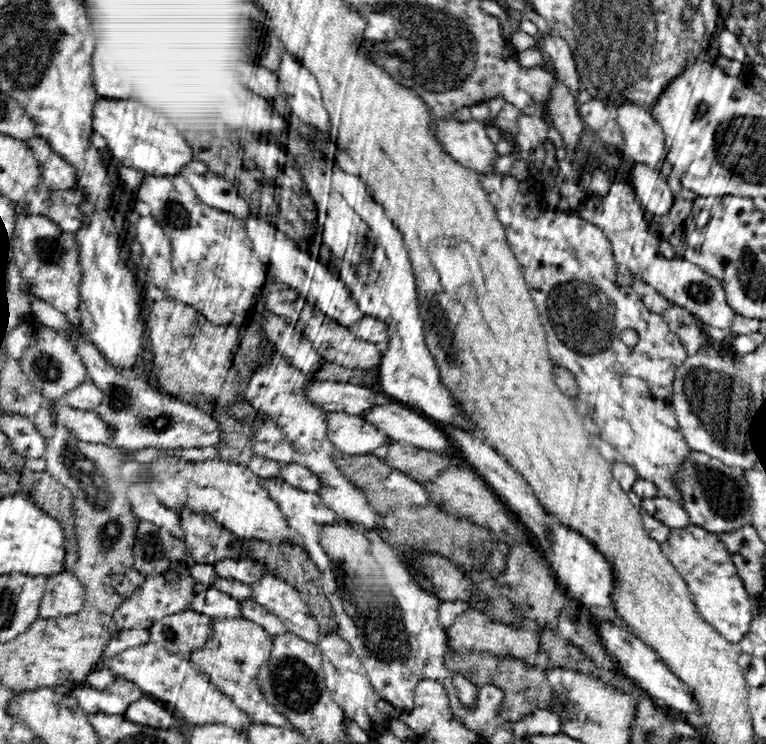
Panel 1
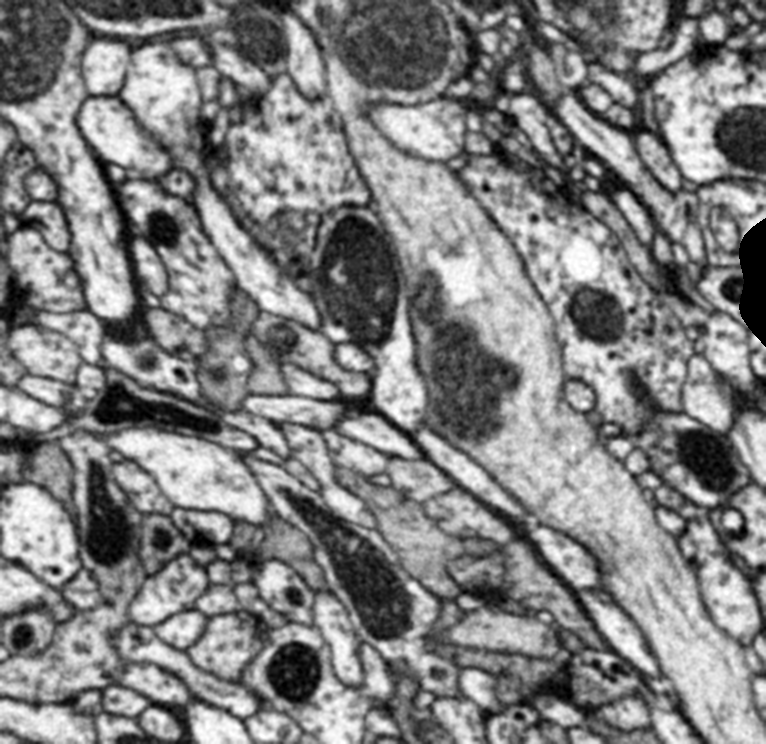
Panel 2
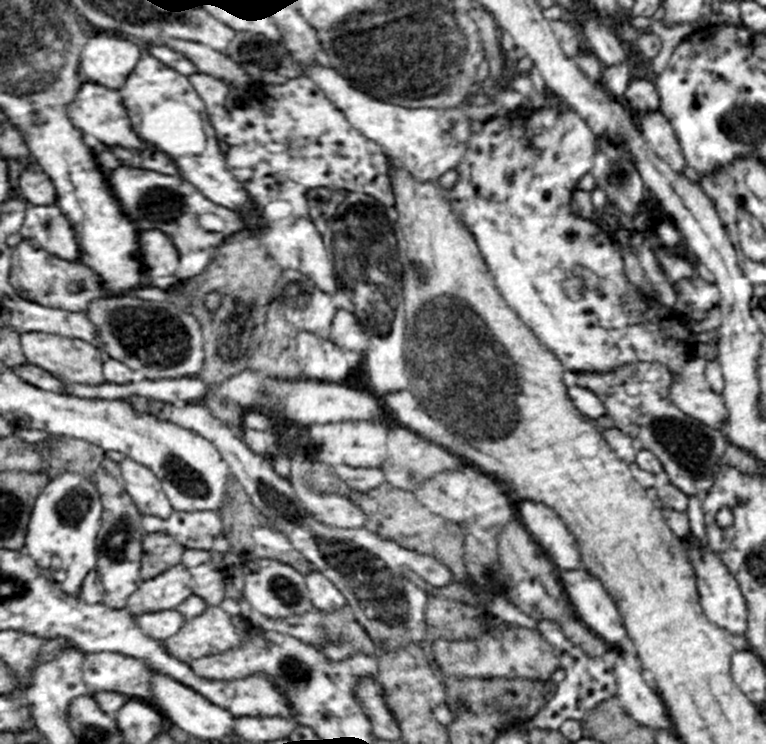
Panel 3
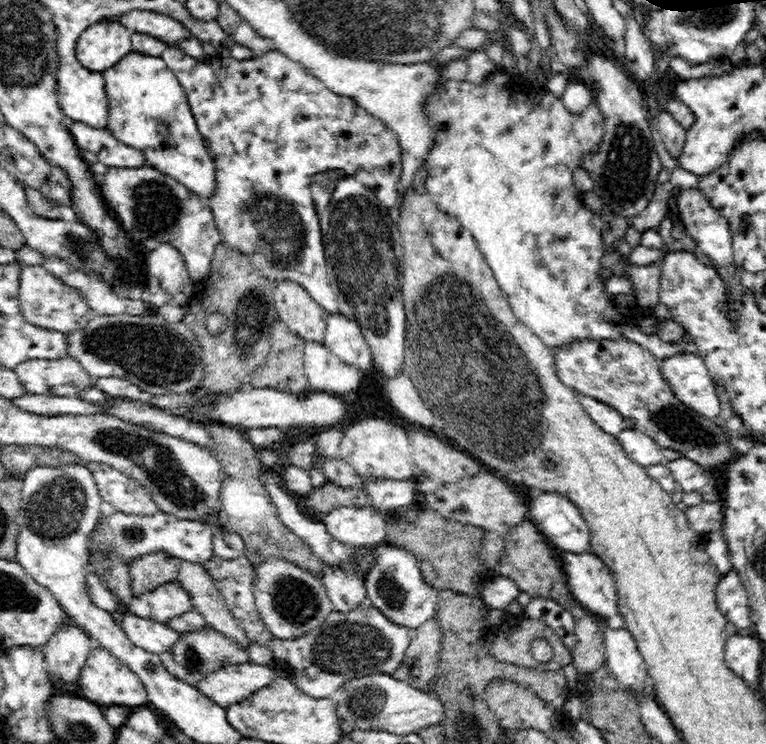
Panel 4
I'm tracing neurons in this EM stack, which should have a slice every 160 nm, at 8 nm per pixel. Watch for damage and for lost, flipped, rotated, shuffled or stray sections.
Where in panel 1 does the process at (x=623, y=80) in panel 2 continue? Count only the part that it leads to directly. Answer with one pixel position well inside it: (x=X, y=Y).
(x=643, y=143)

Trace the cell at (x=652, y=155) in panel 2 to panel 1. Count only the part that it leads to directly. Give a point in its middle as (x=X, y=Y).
(x=653, y=193)

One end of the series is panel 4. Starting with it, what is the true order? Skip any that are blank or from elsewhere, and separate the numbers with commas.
4, 3, 2, 1

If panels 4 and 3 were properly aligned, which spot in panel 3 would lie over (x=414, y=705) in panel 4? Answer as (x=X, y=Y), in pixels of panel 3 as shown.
(x=409, y=704)

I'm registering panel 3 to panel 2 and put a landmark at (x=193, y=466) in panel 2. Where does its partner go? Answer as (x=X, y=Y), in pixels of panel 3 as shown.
(x=194, y=471)

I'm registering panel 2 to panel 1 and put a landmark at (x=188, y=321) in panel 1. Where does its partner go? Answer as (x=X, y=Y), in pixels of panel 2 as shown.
(x=177, y=332)

